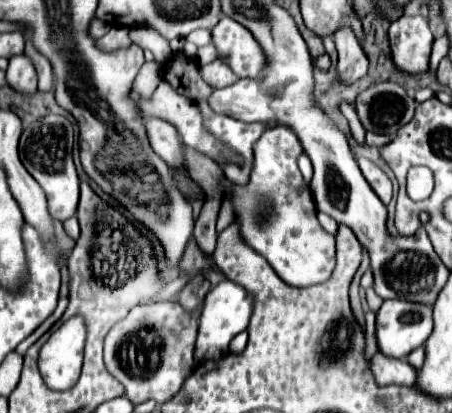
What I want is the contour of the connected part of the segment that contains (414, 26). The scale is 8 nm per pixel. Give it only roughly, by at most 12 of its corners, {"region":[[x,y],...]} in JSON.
{"region":[[425,17],[389,27],[399,71],[427,71],[433,35]]}

